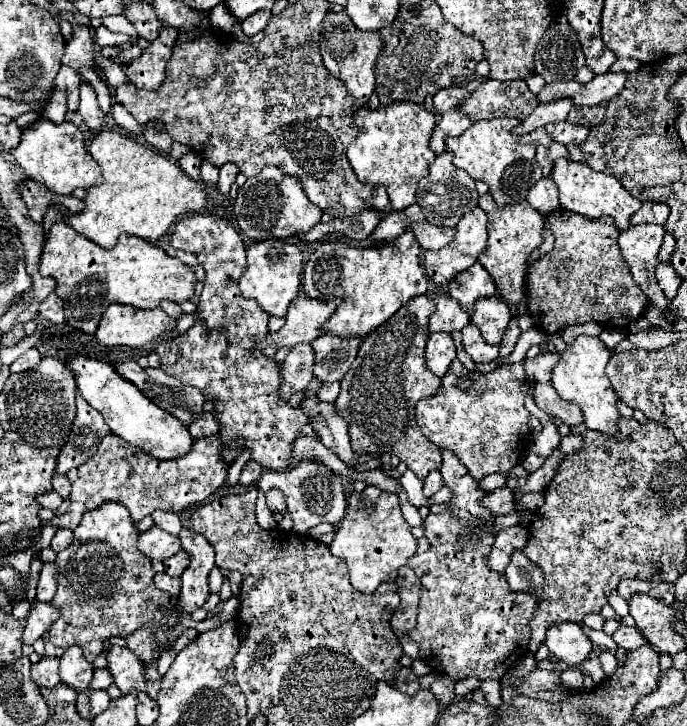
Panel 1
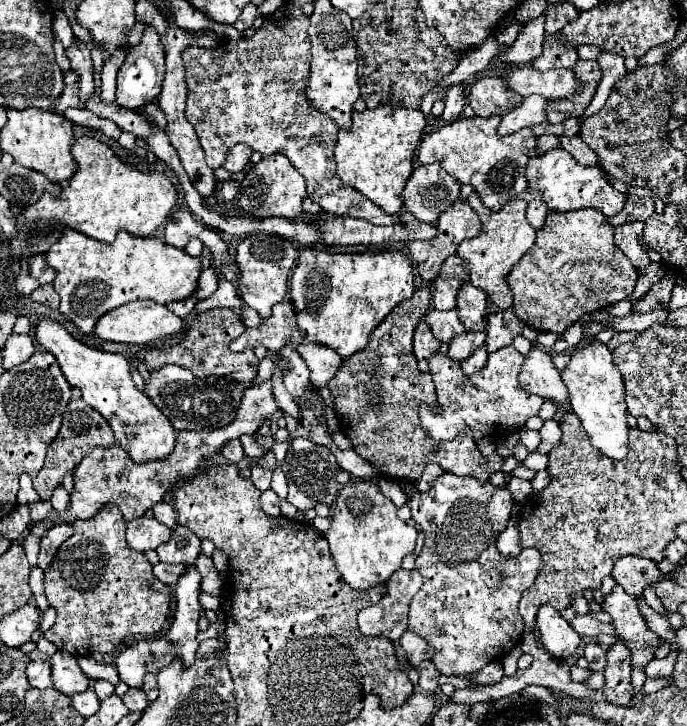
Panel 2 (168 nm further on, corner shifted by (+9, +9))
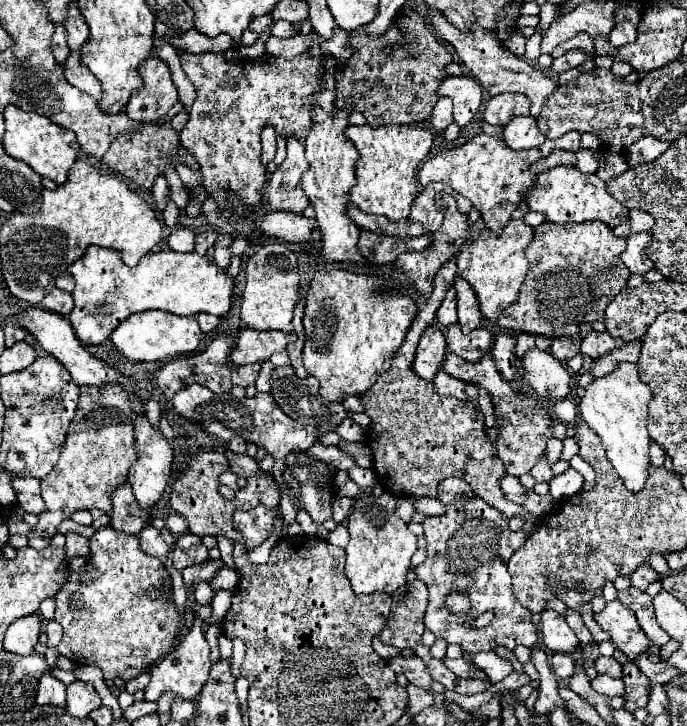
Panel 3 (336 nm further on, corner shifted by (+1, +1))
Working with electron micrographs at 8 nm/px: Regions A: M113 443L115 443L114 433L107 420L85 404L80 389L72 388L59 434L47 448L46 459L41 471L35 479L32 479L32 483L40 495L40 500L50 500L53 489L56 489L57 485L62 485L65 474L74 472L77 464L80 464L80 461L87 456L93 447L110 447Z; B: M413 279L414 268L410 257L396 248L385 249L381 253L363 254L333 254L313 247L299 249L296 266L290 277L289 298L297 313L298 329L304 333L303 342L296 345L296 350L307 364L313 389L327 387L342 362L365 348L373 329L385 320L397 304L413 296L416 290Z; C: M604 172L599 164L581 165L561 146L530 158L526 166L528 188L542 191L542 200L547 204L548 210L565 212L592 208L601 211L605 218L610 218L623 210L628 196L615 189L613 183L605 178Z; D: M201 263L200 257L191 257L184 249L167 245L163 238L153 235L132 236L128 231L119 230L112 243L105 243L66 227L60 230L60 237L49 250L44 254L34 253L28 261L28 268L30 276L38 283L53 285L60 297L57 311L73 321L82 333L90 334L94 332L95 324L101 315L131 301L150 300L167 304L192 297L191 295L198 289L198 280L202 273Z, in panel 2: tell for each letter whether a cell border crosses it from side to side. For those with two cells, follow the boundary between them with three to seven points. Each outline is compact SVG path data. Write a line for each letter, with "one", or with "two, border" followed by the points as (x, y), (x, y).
A: one
B: two, border (303, 341), (324, 344), (343, 360)
C: one
D: two, border (44, 254), (45, 263), (54, 271), (52, 283)

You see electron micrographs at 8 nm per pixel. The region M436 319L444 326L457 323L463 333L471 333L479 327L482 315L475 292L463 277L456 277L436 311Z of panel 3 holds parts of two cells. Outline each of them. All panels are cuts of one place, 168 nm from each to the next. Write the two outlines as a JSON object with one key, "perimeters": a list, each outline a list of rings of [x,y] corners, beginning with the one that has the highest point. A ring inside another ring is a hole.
{"perimeters":[[[[460,276],[455,278],[452,286],[456,291],[457,298],[457,324],[461,327],[463,333],[471,333],[479,327],[479,323],[481,323],[482,320],[475,292],[468,281],[465,281],[465,279]]],[[[453,286],[447,290],[447,294],[445,294],[441,306],[437,309],[436,319],[444,326],[457,323],[457,298],[456,291]]]]}

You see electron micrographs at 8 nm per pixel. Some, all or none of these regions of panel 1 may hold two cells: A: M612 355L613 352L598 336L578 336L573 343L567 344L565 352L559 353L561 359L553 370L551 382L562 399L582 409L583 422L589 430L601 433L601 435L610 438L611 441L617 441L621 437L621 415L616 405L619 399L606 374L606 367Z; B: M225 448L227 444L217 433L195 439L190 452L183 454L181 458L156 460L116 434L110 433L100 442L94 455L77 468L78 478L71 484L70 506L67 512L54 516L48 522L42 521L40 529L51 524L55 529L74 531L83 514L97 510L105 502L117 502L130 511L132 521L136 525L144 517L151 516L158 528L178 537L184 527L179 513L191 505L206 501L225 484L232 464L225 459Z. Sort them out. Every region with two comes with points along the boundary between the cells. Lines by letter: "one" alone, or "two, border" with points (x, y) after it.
A: one
B: two, border (178, 513), (158, 509), (151, 515)

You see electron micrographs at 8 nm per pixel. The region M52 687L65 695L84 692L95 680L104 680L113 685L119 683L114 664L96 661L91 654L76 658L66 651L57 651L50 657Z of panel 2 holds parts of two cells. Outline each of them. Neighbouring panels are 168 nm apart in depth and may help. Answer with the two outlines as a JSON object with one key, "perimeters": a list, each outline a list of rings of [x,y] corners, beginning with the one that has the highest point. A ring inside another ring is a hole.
{"perimeters":[[[[57,651],[50,657],[52,687],[65,695],[84,692],[91,686],[91,680],[81,671],[77,658],[66,651]]],[[[91,654],[83,655],[77,658],[81,671],[87,675],[91,682],[95,680],[104,680],[113,685],[119,683],[119,676],[114,664],[104,663],[104,661],[96,661]]]]}

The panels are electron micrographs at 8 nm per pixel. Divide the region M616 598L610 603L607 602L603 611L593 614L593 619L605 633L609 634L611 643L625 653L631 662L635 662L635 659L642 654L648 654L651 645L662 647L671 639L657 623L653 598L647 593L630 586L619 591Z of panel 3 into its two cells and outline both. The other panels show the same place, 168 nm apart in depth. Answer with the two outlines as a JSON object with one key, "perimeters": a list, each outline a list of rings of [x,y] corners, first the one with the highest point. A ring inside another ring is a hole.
{"perimeters":[[[[630,586],[619,591],[616,598],[621,605],[635,613],[638,625],[641,626],[652,645],[662,647],[671,639],[669,634],[663,631],[657,623],[653,598],[647,595],[647,593]]],[[[619,601],[607,602],[603,611],[593,614],[593,619],[605,633],[609,634],[611,643],[625,653],[631,662],[635,662],[642,654],[648,654],[651,641],[638,625],[635,613],[621,605]]]]}

